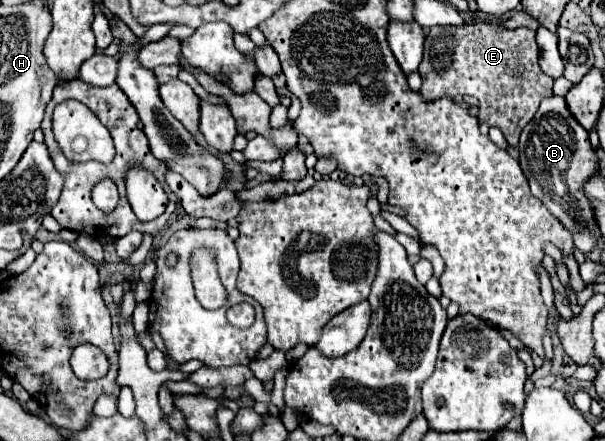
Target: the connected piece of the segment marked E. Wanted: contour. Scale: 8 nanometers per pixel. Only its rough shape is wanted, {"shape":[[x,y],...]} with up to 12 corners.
{"shape":[[431,27],[419,93],[475,97],[511,147],[553,77],[535,33]]}

